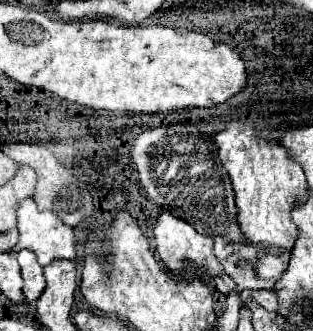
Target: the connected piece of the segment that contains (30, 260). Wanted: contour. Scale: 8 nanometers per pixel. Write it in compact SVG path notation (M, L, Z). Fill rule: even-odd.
M21 250L17 252L17 260L21 266L21 276L23 276L23 294L27 302L35 302L41 292L45 290L45 278L43 278L43 268L39 266L35 254L31 250Z

